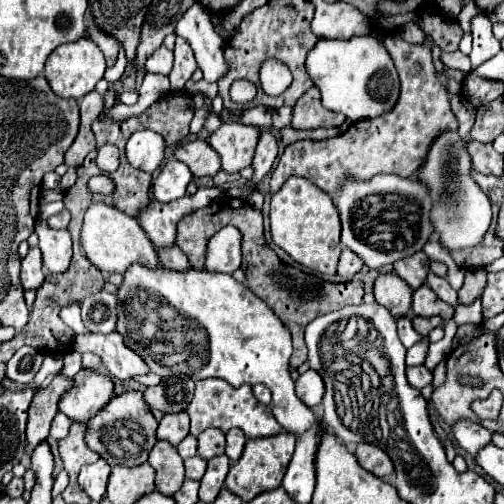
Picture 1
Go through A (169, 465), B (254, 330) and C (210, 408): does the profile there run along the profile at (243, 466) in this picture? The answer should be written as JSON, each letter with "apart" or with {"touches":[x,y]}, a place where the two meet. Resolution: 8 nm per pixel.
{"A":"apart","B":{"touches":[290,433]},"C":{"touches":[265,435]}}

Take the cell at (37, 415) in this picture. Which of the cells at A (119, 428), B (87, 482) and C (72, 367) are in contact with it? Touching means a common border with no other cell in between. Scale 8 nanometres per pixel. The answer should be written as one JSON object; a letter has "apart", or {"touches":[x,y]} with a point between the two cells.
{"A":"apart","B":"apart","C":{"touches":[66,375]}}

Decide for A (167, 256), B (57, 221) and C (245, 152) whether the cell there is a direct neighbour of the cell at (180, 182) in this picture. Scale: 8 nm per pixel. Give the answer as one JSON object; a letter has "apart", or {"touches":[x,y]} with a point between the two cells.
{"A":"apart","B":"apart","C":"apart"}

